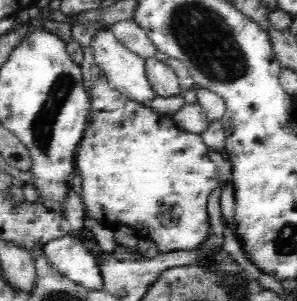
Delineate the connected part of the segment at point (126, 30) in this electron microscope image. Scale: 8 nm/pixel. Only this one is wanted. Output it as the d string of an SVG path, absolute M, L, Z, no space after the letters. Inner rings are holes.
M133 19L114 23L111 30L119 43L131 53L142 57L144 60L151 59L155 55L156 48L154 44Z

